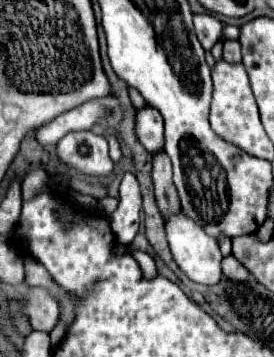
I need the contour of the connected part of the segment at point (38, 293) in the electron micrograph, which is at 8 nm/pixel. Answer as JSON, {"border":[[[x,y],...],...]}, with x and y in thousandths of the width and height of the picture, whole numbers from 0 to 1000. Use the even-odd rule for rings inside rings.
{"border":[[[124,804],[95,826],[95,882],[109,888],[117,922],[190,927],[212,899],[212,849],[175,826],[168,810]]]}

